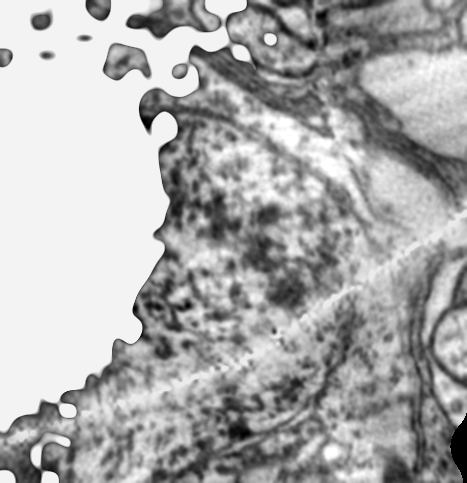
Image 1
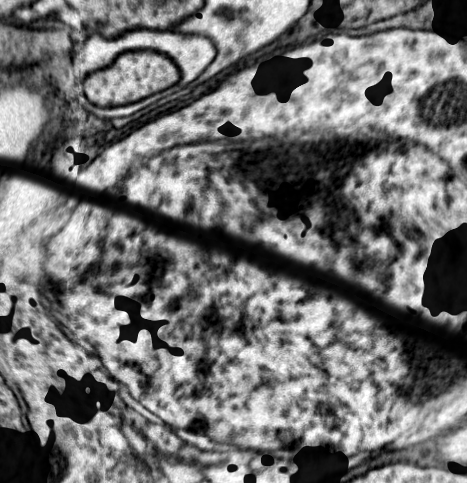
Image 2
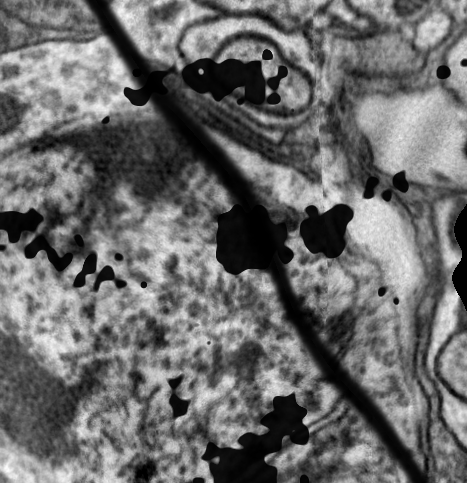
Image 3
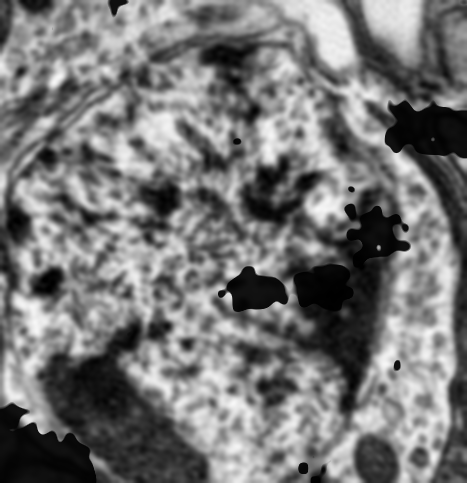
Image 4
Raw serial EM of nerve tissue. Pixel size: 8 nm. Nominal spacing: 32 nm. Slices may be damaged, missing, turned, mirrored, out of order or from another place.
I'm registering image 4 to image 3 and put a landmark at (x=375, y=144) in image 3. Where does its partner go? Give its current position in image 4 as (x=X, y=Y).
(x=386, y=45)

